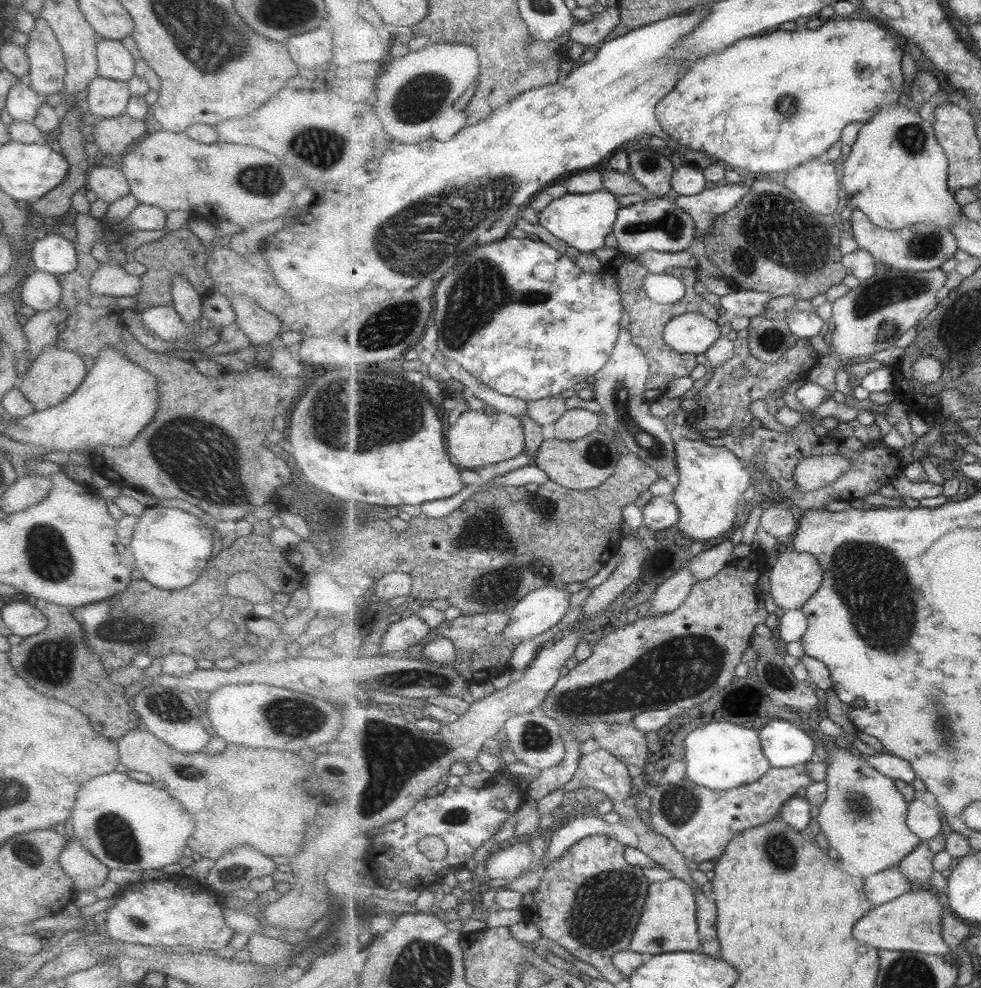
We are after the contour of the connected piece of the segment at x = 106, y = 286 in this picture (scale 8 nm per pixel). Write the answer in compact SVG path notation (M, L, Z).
M109 255L110 261L94 271L92 281L90 281L90 292L92 294L110 294L110 296L134 296L140 294L142 283L140 275L126 273L123 265Z

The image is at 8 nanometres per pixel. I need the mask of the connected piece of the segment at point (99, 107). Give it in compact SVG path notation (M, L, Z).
M102 76L90 82L85 94L90 113L97 119L124 115L131 98L128 81L109 80Z

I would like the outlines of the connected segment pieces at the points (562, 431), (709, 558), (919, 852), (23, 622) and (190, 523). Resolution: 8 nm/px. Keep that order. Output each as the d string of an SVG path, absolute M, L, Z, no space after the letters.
M584 406L570 409L555 424L554 438L563 441L577 441L586 436L601 430L603 426L603 417L596 412L591 412Z
M727 539L710 550L702 550L688 568L694 572L698 582L711 580L736 561L736 550L734 542Z
M923 842L912 854L904 858L901 862L902 870L910 880L914 880L917 888L931 888L932 876L936 872L936 857L937 852L932 850L928 842Z
M32 601L3 604L1 610L1 618L14 635L30 637L47 628L48 620Z
M181 506L147 507L139 518L129 547L135 557L135 568L142 573L143 580L161 590L180 590L195 584L208 567L214 552L212 529Z

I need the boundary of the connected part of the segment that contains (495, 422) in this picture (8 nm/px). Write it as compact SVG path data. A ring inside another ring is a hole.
M496 407L468 410L459 417L460 422L450 430L447 436L447 448L466 468L486 469L492 465L520 456L527 450L528 440L524 421L516 415L508 414Z

